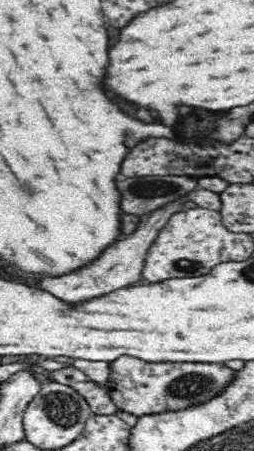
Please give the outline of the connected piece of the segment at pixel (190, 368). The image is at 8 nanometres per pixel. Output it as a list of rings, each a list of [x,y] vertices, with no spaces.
[[[122,357],[110,363],[106,384],[117,409],[140,417],[164,411],[180,411],[193,407],[224,391],[236,371],[218,363],[146,363],[142,359]]]

